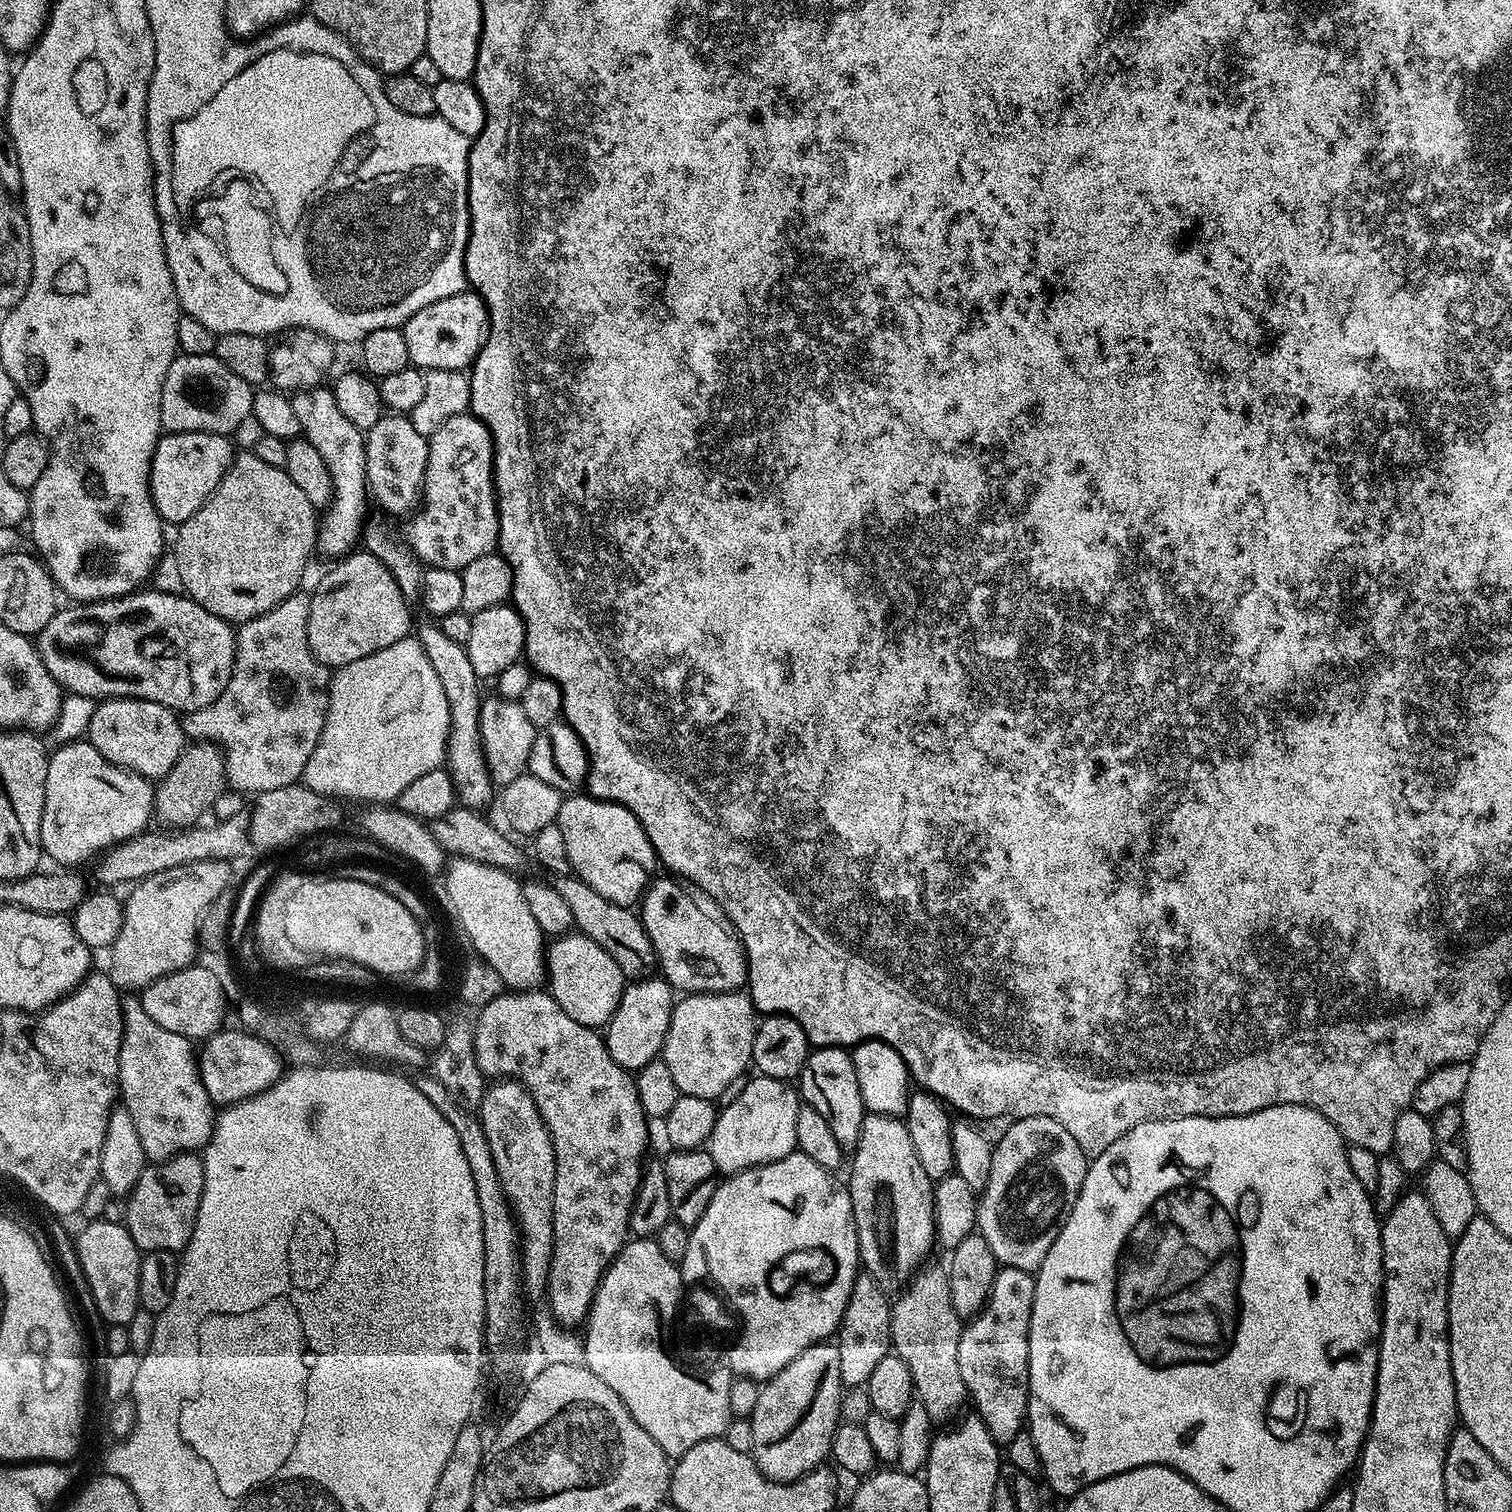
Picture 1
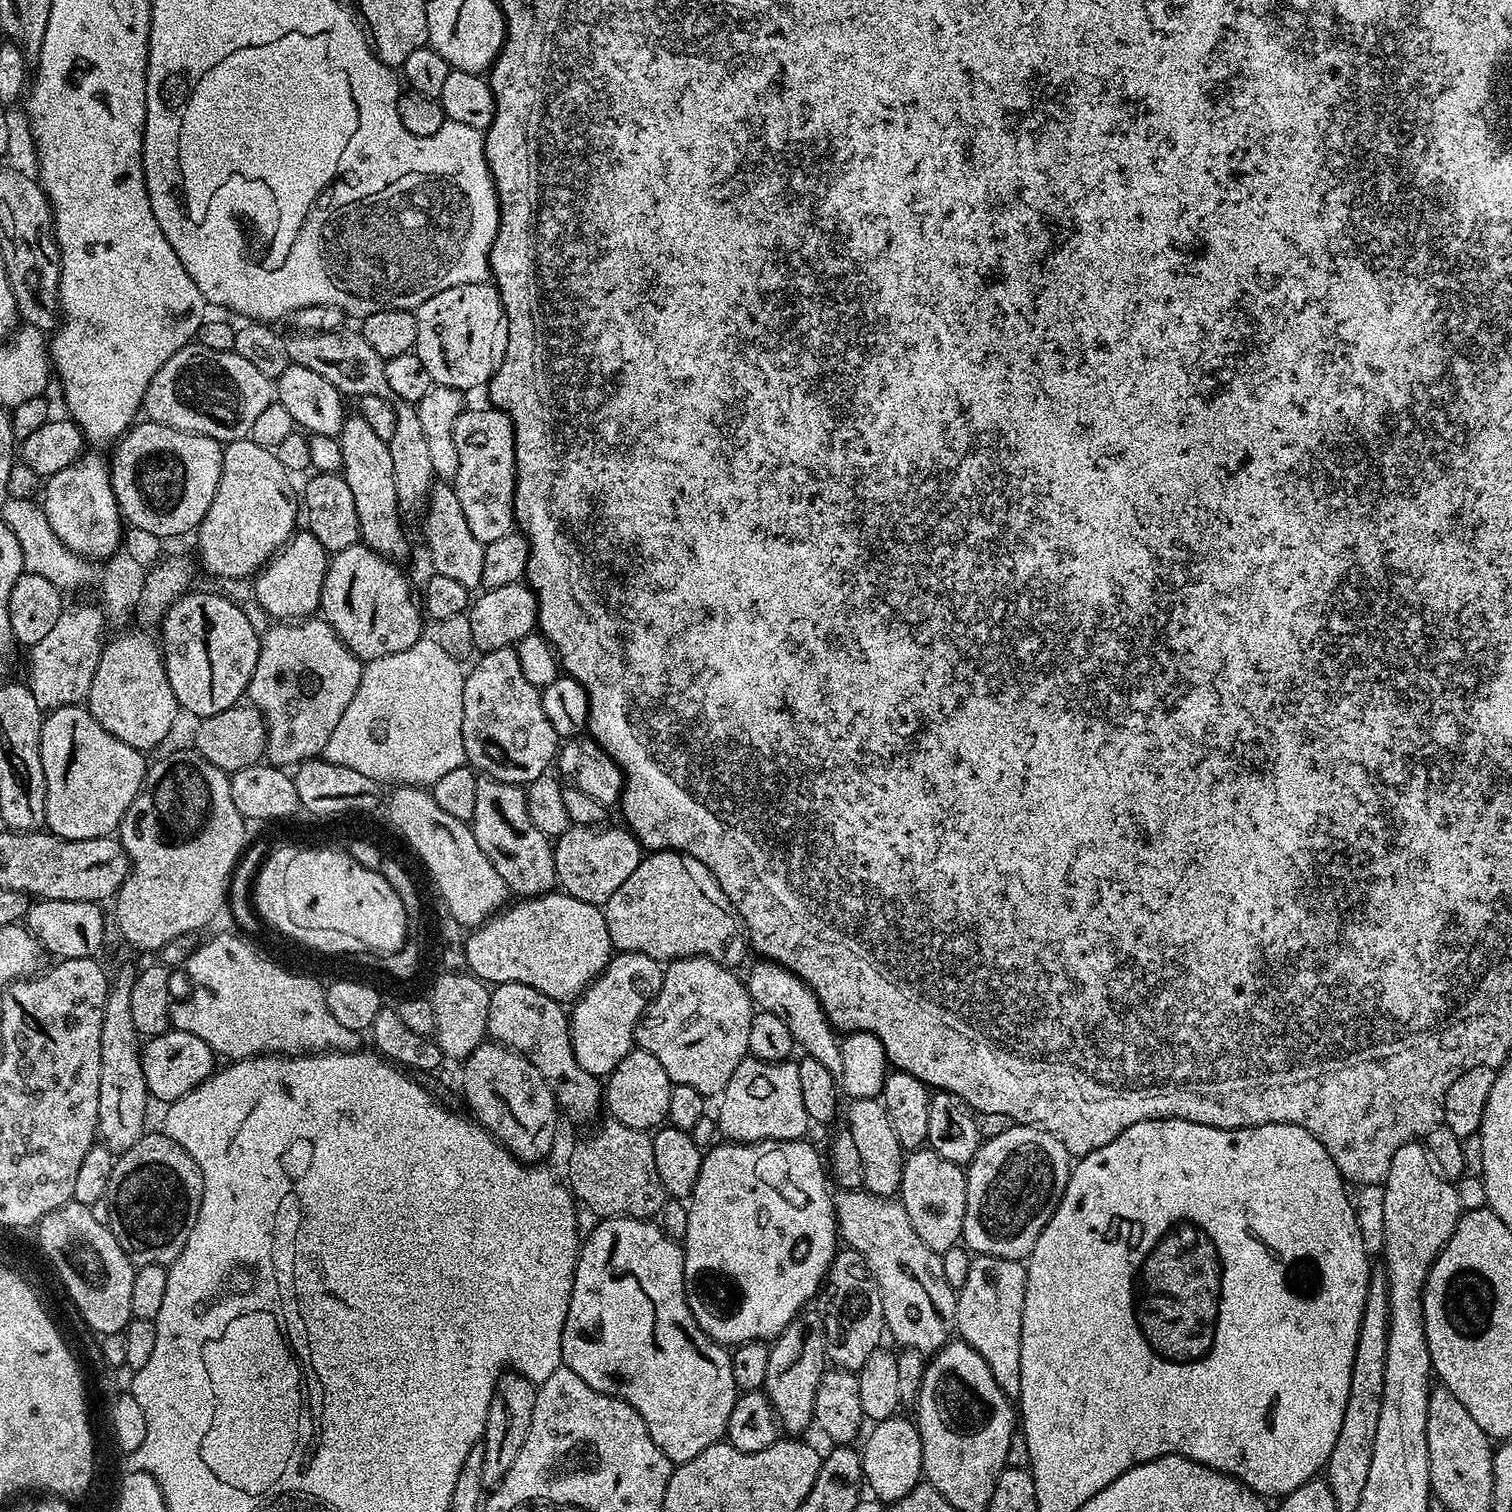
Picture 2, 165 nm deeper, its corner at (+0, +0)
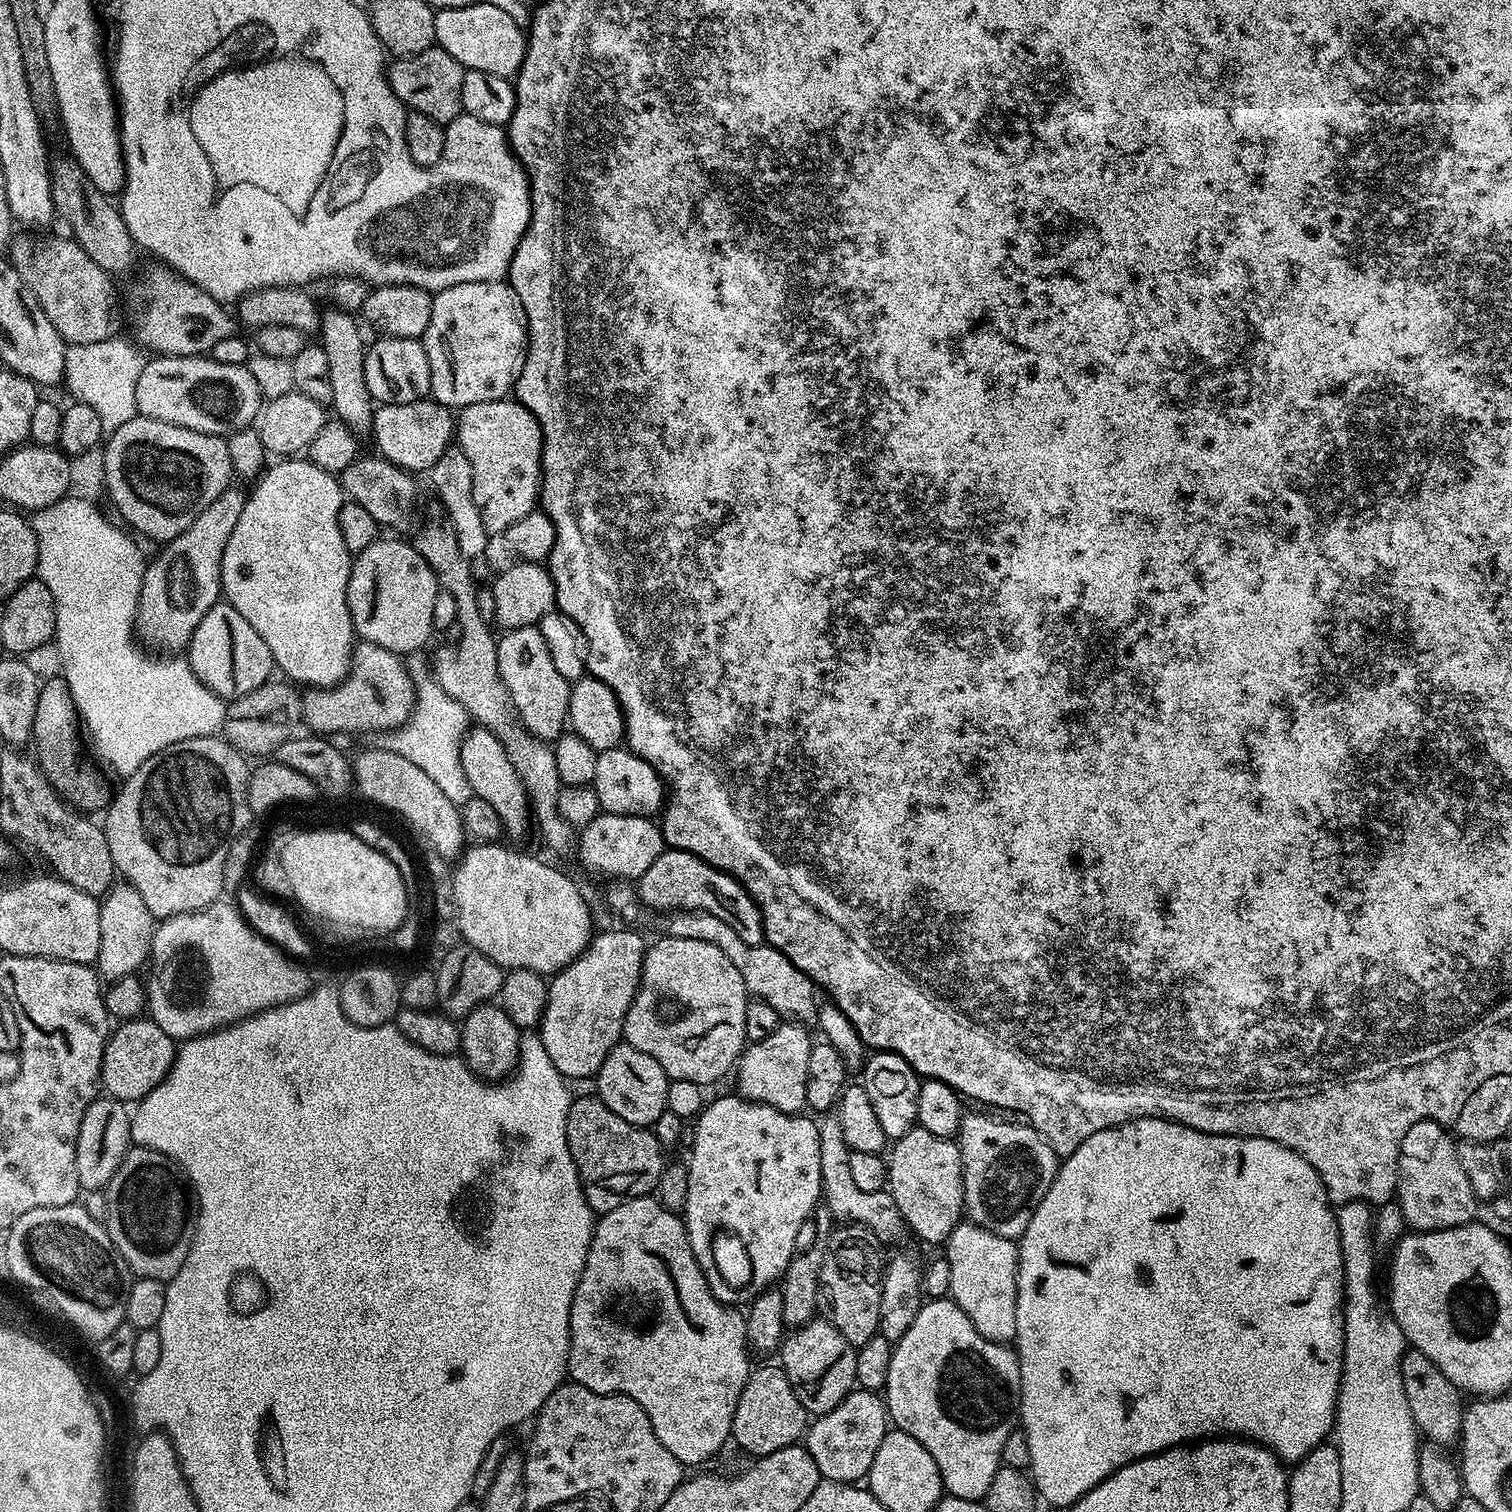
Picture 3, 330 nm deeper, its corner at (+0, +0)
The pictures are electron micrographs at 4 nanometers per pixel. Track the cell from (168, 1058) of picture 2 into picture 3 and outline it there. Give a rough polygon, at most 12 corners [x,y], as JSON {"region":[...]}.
{"region":[[151,1018],[125,1020],[104,1046],[100,1082],[139,1102],[178,1044]]}

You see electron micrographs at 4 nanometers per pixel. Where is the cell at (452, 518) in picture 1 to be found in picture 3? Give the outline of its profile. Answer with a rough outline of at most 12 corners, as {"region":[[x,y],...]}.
{"region":[[515,398],[459,409],[490,534],[534,511],[540,424]]}

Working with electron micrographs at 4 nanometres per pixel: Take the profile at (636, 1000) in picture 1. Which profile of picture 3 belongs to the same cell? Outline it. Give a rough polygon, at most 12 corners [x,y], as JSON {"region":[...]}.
{"region":[[597,931],[551,977],[538,1035],[569,1081],[621,1043],[646,940]]}

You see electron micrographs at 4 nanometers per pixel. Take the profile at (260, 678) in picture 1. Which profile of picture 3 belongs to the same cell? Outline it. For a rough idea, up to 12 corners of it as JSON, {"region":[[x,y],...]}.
{"region":[[360,640],[332,688],[308,688],[316,734],[401,728],[416,705],[397,653]]}

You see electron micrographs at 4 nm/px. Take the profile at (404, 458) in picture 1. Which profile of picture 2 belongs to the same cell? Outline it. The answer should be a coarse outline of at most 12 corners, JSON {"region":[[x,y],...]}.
{"region":[[435,483],[424,536],[435,573],[481,587],[484,545],[455,489]]}

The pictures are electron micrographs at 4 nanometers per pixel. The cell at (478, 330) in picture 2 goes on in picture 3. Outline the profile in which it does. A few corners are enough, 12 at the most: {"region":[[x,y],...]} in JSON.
{"region":[[504,280],[432,297],[431,399],[505,399],[528,323]]}

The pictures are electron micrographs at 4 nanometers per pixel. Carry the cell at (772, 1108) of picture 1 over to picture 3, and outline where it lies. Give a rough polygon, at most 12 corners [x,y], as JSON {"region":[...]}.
{"region":[[782,1022],[735,1069],[739,1095],[800,1114],[809,1029]]}

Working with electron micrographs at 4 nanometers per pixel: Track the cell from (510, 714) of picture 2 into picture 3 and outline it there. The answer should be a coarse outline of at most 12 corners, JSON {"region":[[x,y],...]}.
{"region":[[539,627],[496,642],[498,674],[518,718],[555,742],[572,684]]}

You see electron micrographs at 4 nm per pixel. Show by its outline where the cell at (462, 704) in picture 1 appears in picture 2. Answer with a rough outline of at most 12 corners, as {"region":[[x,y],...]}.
{"region":[[358,412],[339,434],[361,543],[408,552],[386,440]]}

